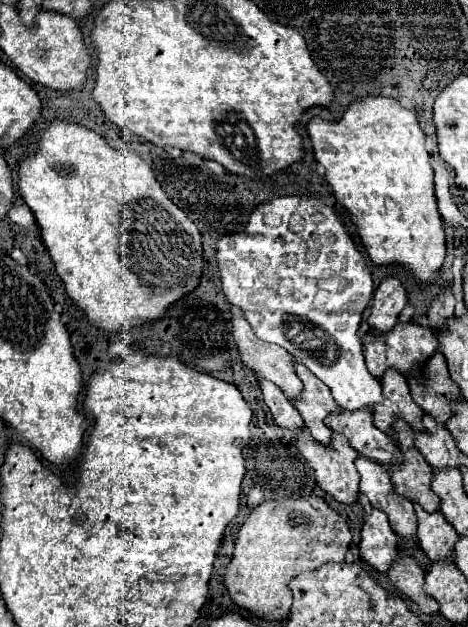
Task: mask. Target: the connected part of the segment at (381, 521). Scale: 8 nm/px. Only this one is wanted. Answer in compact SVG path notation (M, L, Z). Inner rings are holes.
M373 509L371 513L365 515L359 551L365 563L377 569L379 573L387 573L393 561L397 561L397 553L399 553L397 535L393 533L389 519L383 511Z

